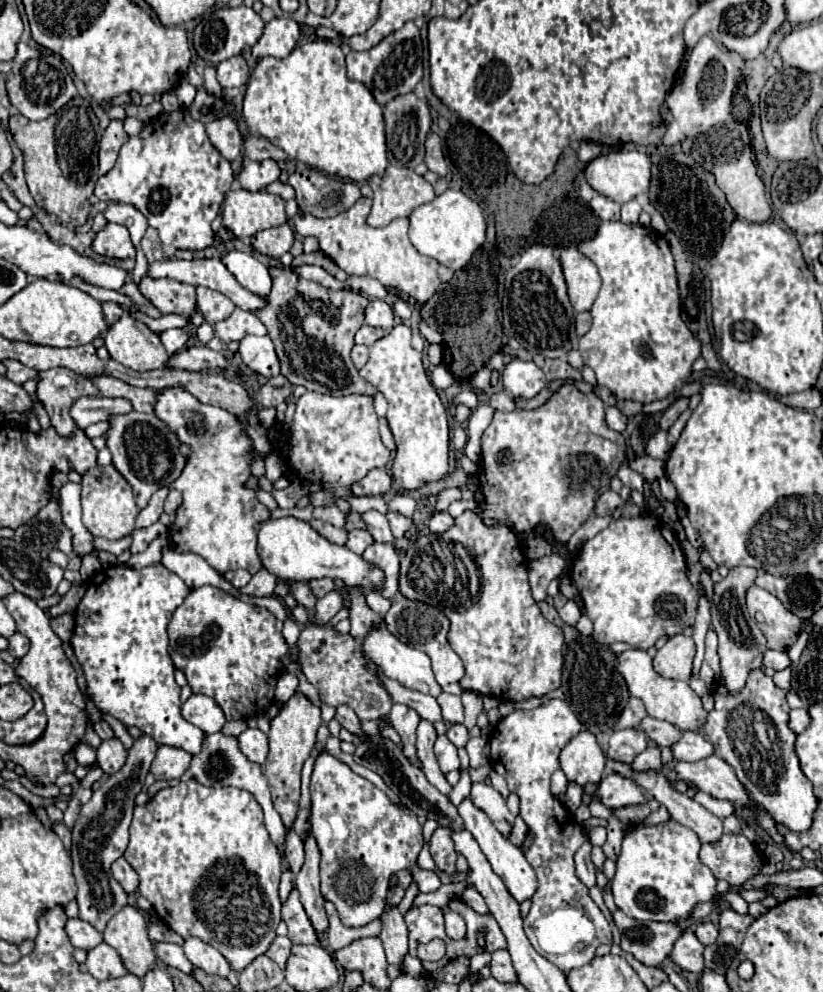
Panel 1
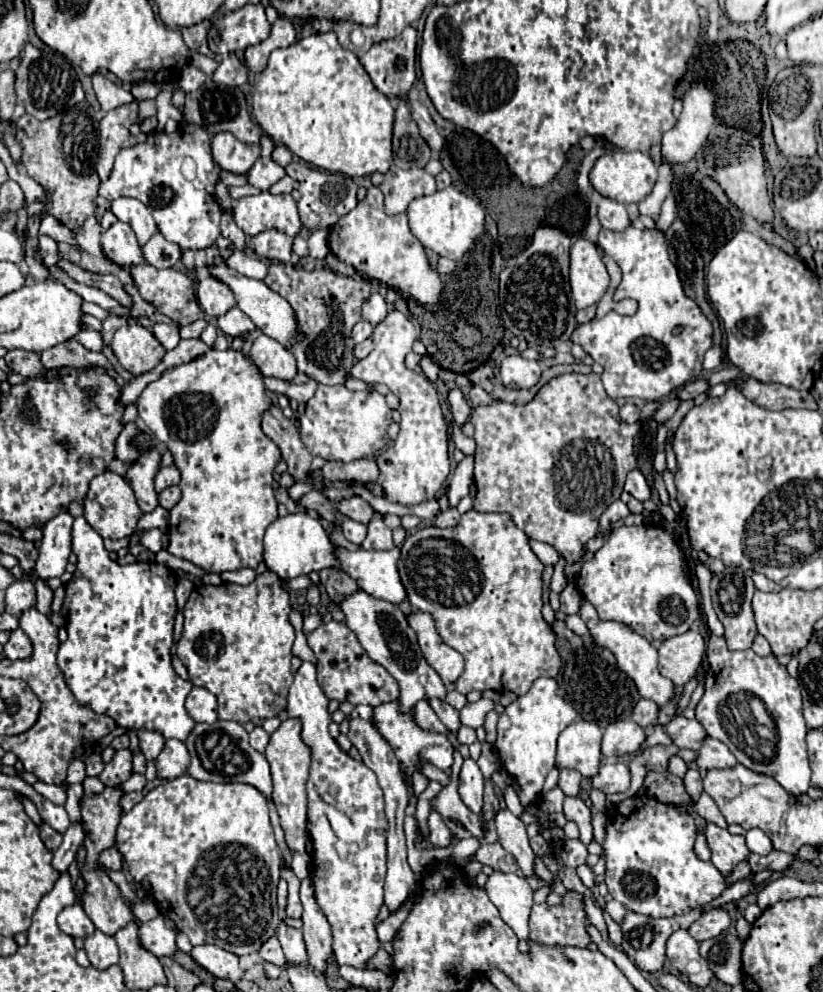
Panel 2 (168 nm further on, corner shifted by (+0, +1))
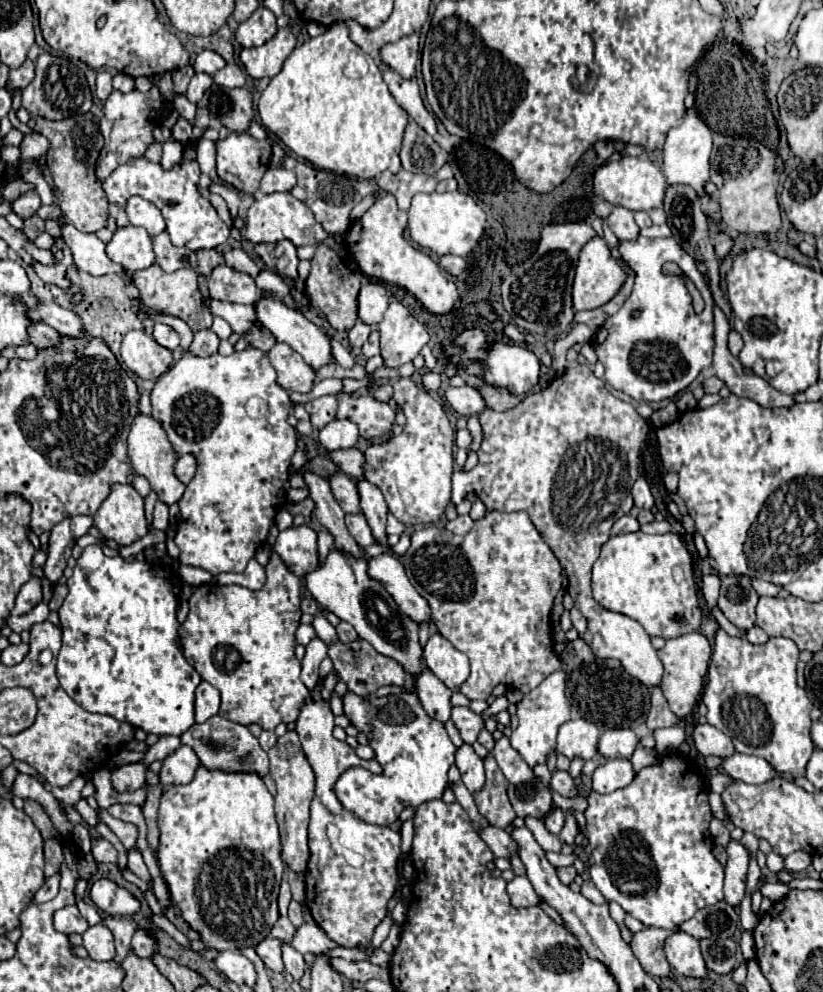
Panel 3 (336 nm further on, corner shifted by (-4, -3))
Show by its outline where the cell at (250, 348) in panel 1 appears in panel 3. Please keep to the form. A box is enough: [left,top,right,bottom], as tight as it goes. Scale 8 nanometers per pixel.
[268,344,316,392]

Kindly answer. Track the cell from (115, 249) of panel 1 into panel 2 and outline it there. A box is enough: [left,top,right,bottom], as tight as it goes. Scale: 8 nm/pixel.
[100,222,142,266]

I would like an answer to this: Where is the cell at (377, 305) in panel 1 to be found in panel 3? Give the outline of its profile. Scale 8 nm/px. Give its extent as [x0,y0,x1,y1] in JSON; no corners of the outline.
[358,282,388,326]

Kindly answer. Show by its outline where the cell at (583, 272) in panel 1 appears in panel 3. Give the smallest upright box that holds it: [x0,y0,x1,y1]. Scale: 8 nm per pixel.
[572,236,626,310]

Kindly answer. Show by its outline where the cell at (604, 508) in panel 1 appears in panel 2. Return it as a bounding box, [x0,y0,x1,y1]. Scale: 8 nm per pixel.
[600,500,630,528]

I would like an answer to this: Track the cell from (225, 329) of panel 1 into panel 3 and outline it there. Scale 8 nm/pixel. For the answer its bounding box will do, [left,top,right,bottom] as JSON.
[210,300,256,334]

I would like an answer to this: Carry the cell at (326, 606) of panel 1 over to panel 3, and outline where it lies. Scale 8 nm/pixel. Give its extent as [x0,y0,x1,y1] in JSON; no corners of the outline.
[296,624,316,646]

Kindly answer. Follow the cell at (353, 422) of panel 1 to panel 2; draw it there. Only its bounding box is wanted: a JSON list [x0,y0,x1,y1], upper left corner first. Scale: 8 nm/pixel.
[298,384,392,462]

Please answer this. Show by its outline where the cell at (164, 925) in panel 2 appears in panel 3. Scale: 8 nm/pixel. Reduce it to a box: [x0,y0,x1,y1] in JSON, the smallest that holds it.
[132,928,156,958]

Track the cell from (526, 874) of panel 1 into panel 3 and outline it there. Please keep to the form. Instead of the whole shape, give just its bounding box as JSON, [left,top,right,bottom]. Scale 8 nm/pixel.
[456,744,484,792]

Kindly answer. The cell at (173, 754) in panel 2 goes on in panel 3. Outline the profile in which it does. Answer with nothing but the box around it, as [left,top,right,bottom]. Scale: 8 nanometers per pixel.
[160,746,200,788]

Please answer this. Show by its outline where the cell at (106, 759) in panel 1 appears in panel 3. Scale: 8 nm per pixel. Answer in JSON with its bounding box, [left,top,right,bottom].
[112,764,146,792]

